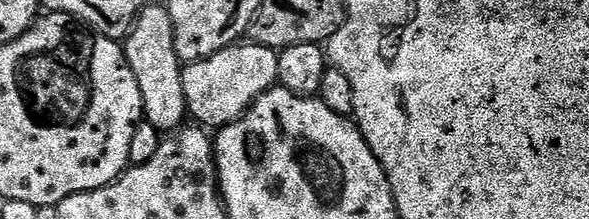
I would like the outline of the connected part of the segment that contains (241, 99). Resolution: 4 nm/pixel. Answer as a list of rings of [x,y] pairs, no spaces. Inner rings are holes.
[[[253,42],[231,44],[208,58],[185,65],[182,70],[187,113],[210,130],[235,124],[263,92],[277,84],[278,52]]]

